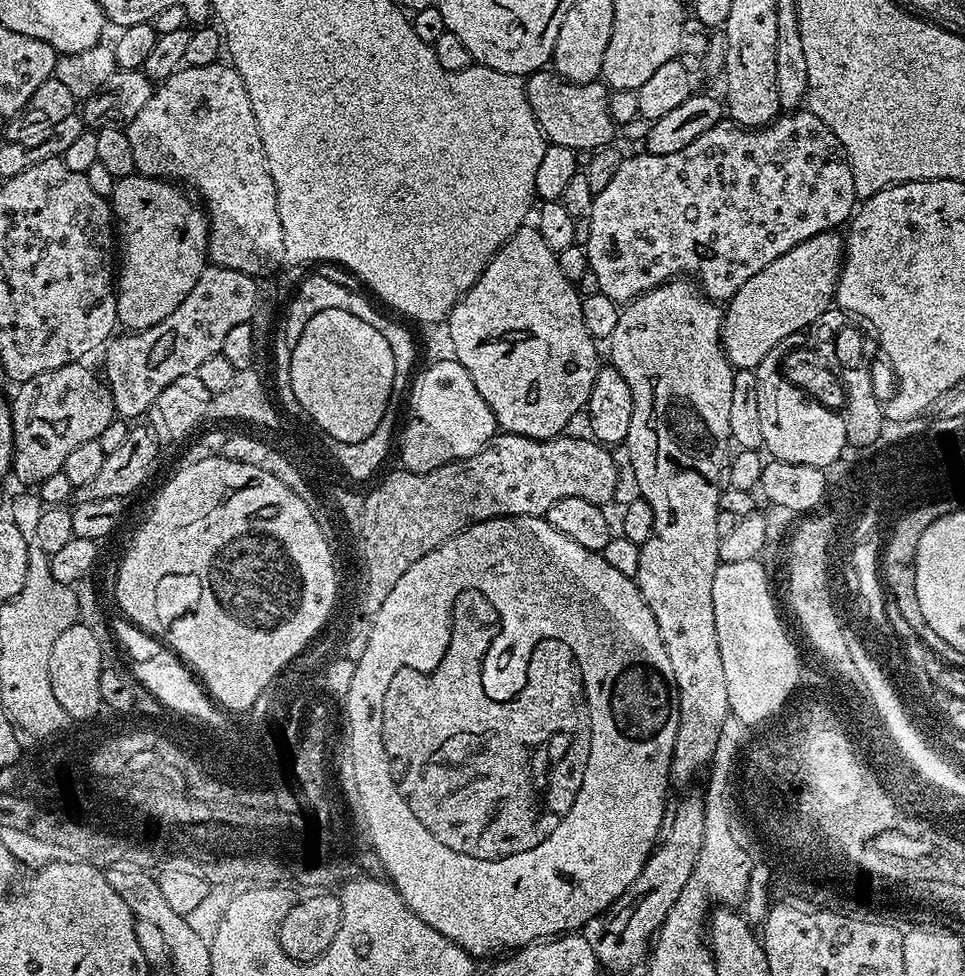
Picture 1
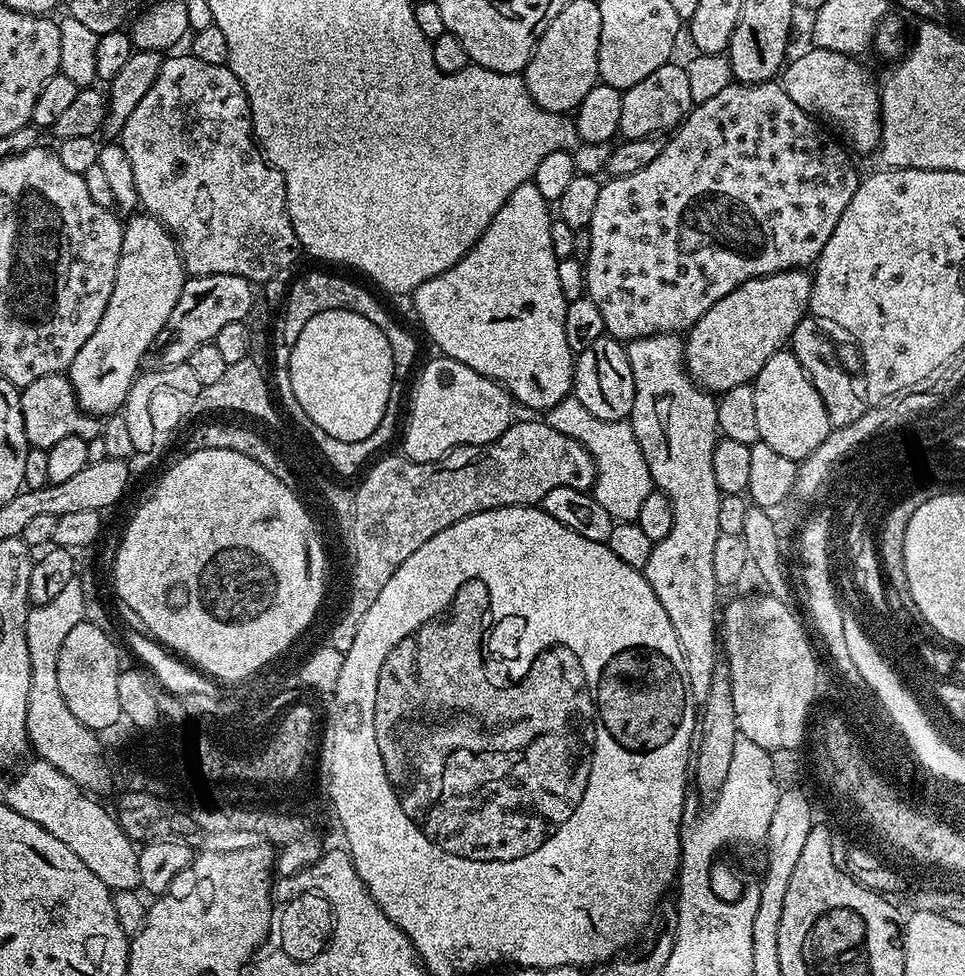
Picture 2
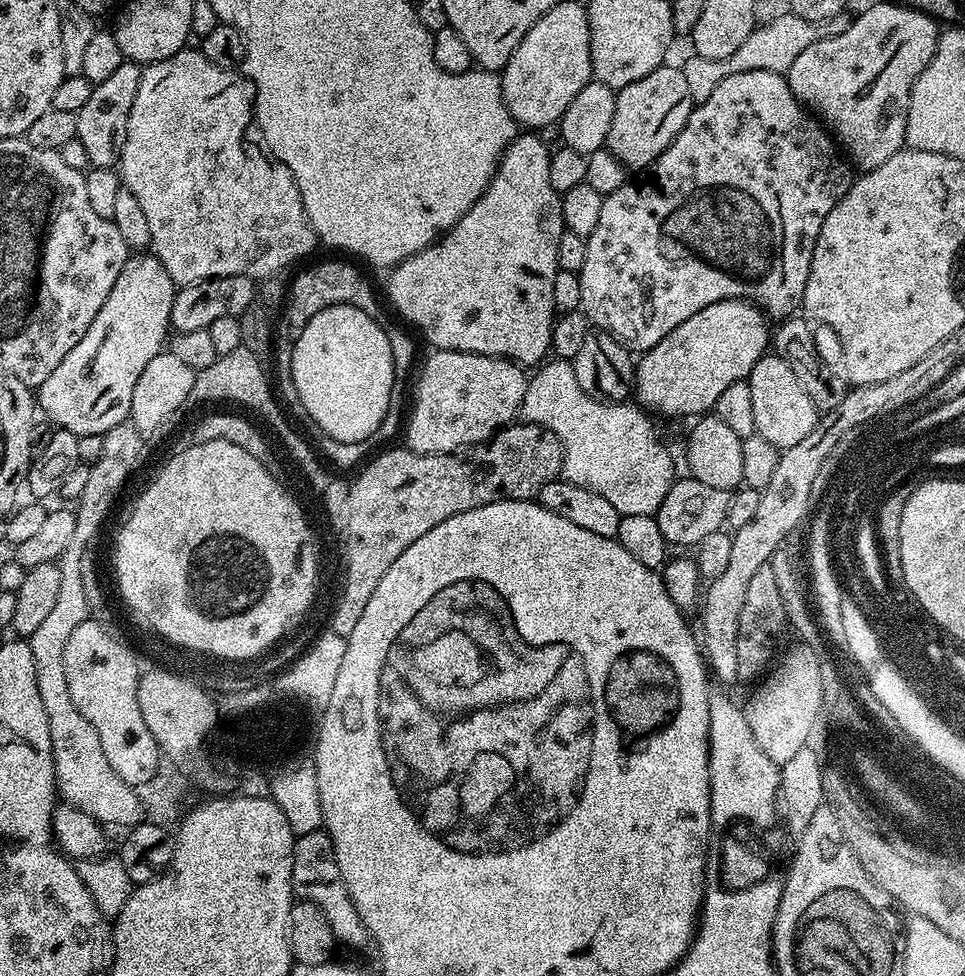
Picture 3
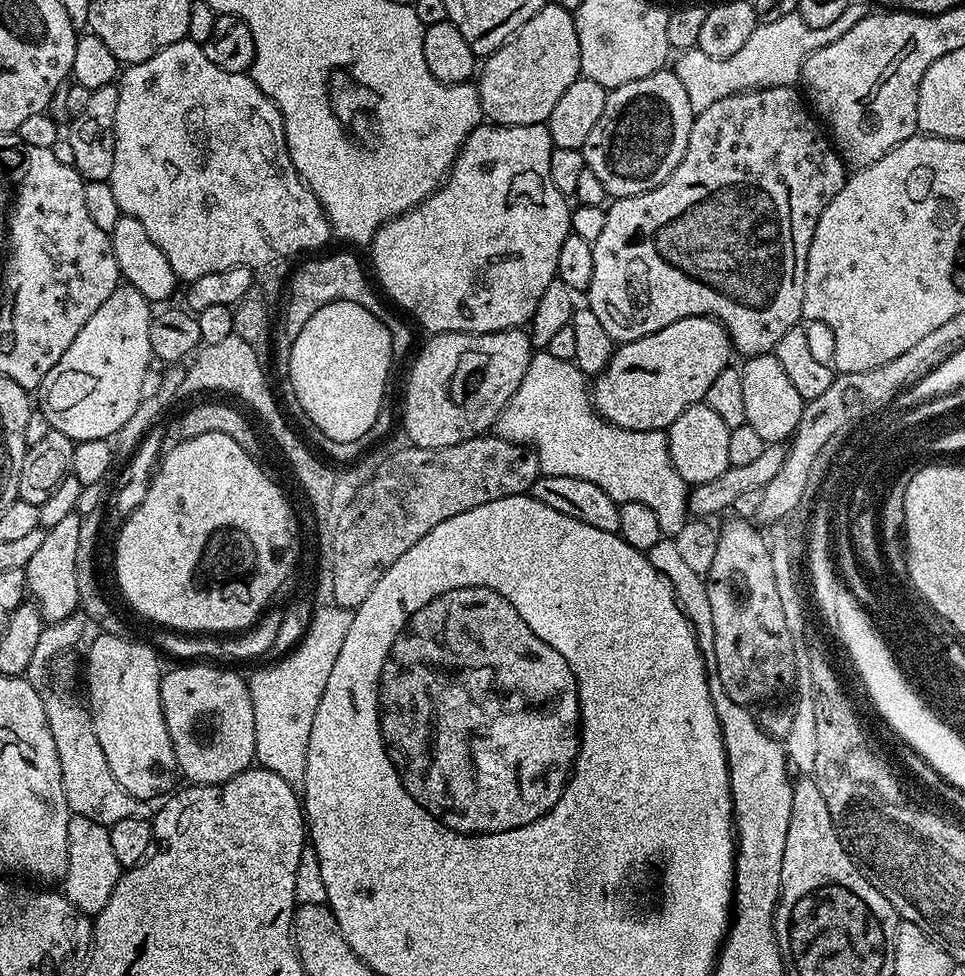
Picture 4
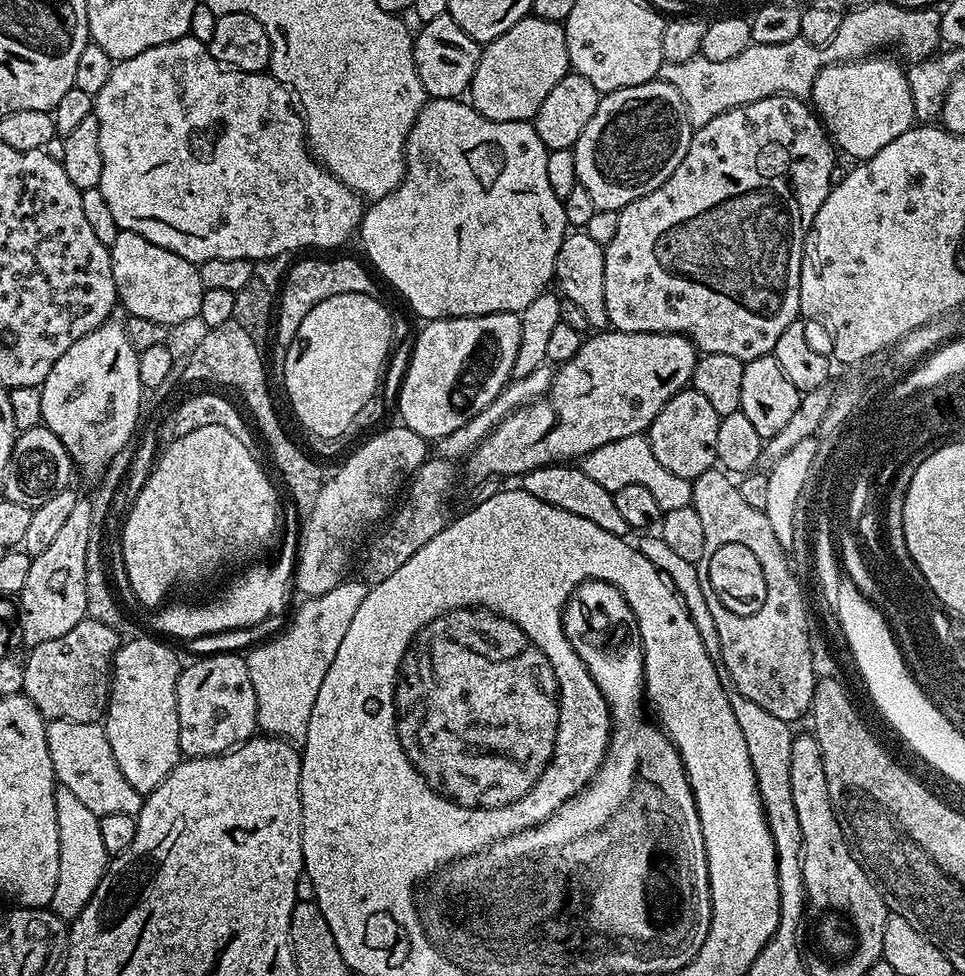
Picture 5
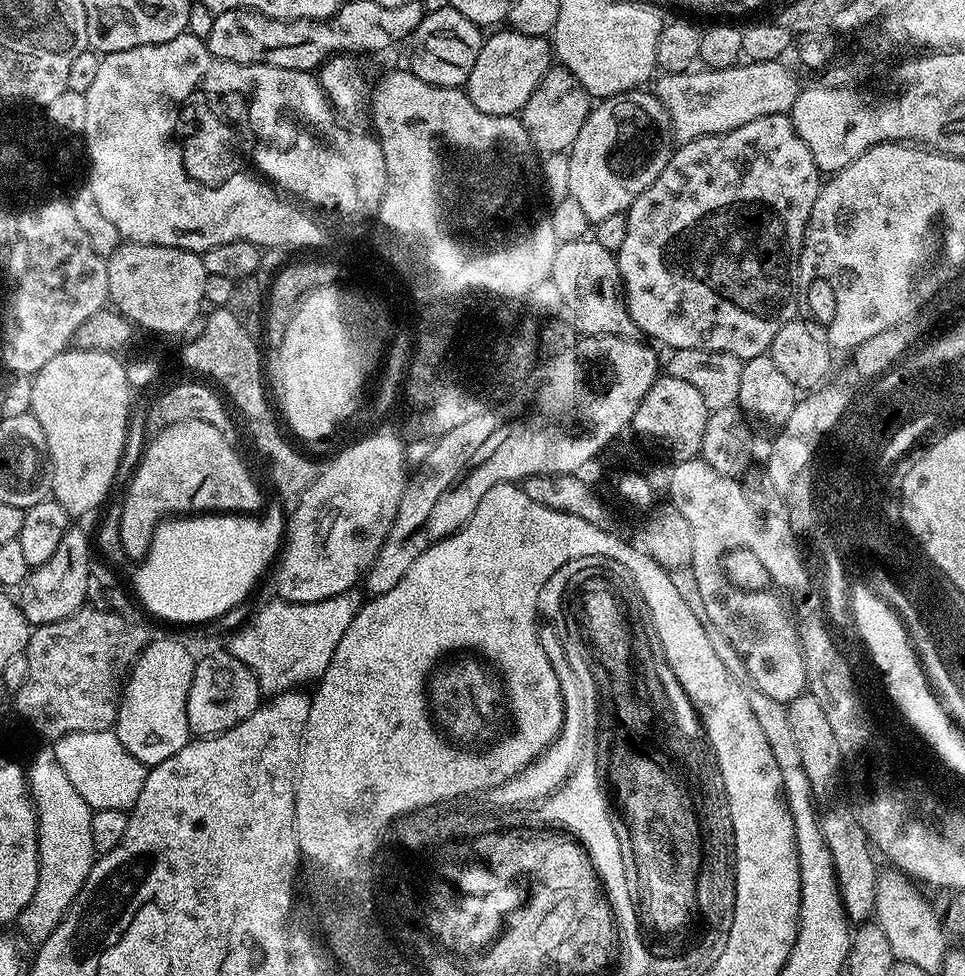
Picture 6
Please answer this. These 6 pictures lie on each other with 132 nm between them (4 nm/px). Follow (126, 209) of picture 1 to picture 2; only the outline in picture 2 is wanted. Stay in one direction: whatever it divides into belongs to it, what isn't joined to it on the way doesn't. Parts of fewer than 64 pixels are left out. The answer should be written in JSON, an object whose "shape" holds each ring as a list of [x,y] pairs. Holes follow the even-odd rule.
{"shape":[[[147,214],[129,215],[124,224],[122,254],[118,258],[114,290],[110,302],[106,302],[106,314],[102,314],[98,330],[94,330],[86,346],[78,350],[78,358],[74,358],[66,373],[84,411],[104,418],[123,409],[130,386],[152,351],[154,338],[158,338],[158,330],[166,326],[166,318],[174,311],[185,279],[176,240],[164,223]]]}

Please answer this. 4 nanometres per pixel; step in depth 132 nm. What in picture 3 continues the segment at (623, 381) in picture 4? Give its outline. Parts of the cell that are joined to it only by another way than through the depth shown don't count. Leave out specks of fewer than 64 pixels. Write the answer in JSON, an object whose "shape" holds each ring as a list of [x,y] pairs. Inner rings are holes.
{"shape":[[[723,300],[706,306],[706,310],[698,310],[698,314],[686,318],[682,326],[674,326],[674,330],[670,330],[670,334],[666,334],[666,338],[662,338],[658,346],[643,353],[635,361],[635,399],[645,409],[653,413],[661,412],[664,416],[696,418],[701,414],[711,413],[716,407],[718,397],[726,390],[726,386],[734,386],[734,382],[747,380],[754,366],[769,351],[770,324],[768,328],[767,322],[769,323],[765,313],[747,300]]]}

